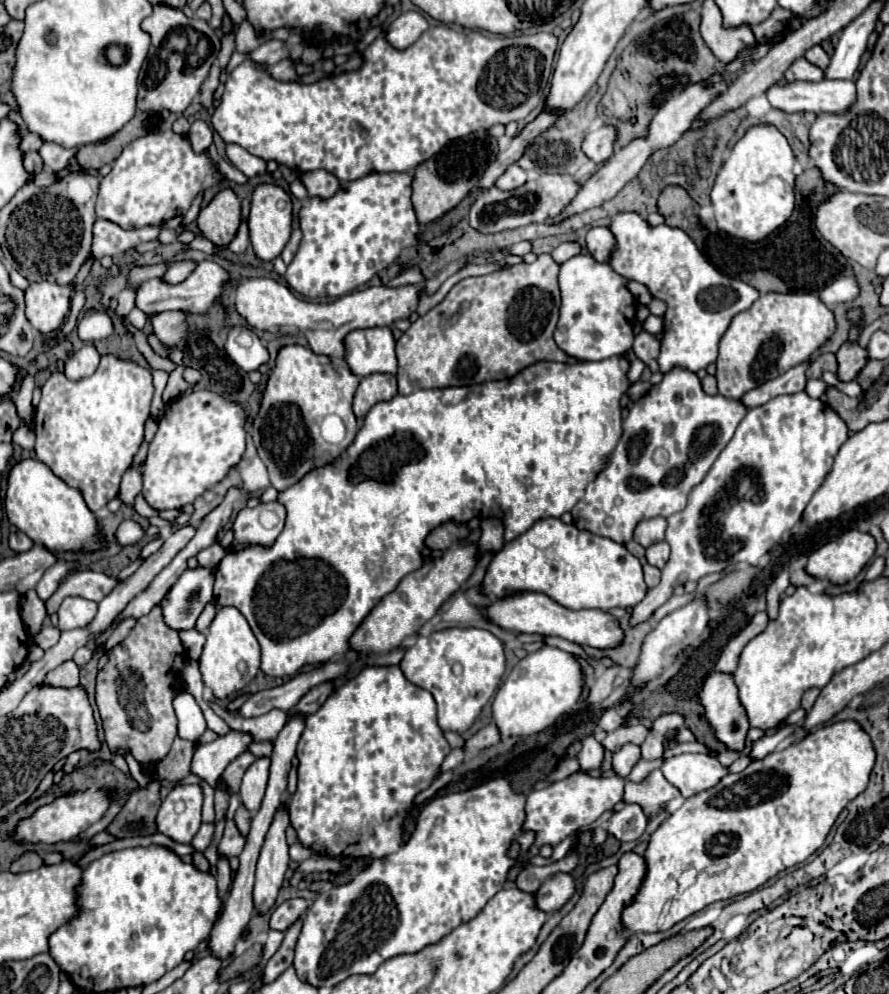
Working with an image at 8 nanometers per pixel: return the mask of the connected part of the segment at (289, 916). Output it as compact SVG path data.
M289 899L283 901L271 915L269 927L277 931L285 931L295 919L299 919L307 911L307 901L305 899Z

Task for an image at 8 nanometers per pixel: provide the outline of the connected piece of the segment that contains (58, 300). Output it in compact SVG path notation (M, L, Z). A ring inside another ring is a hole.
M39 281L31 283L25 291L25 315L29 323L43 335L61 327L69 311L71 287Z

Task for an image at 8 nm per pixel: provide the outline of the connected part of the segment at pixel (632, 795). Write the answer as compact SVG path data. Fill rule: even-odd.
M655 769L645 781L641 783L625 783L625 803L639 803L645 815L657 815L671 799L679 797L679 791L665 781L661 769Z

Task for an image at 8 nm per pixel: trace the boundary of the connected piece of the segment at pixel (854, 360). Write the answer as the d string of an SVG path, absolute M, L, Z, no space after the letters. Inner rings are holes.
M845 343L839 351L837 351L837 361L839 361L839 379L843 381L851 381L855 379L855 375L865 367L867 363L867 351L859 345L853 343Z

